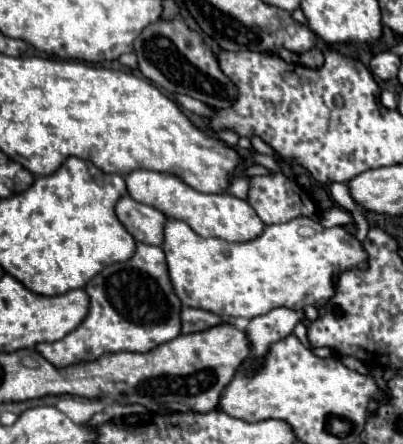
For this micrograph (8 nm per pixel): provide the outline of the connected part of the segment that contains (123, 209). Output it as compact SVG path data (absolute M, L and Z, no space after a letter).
M124 195L116 203L116 217L136 241L162 245L162 227L166 223L166 215L158 209Z

